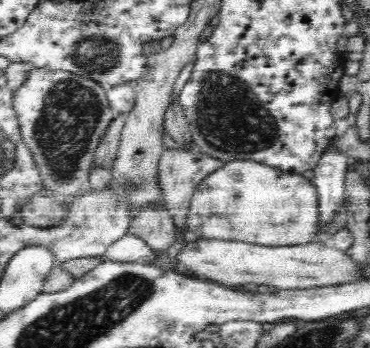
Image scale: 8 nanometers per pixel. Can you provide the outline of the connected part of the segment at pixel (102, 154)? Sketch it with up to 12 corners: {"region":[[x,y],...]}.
{"region":[[116,116],[90,162],[94,169],[112,170],[126,116]]}

